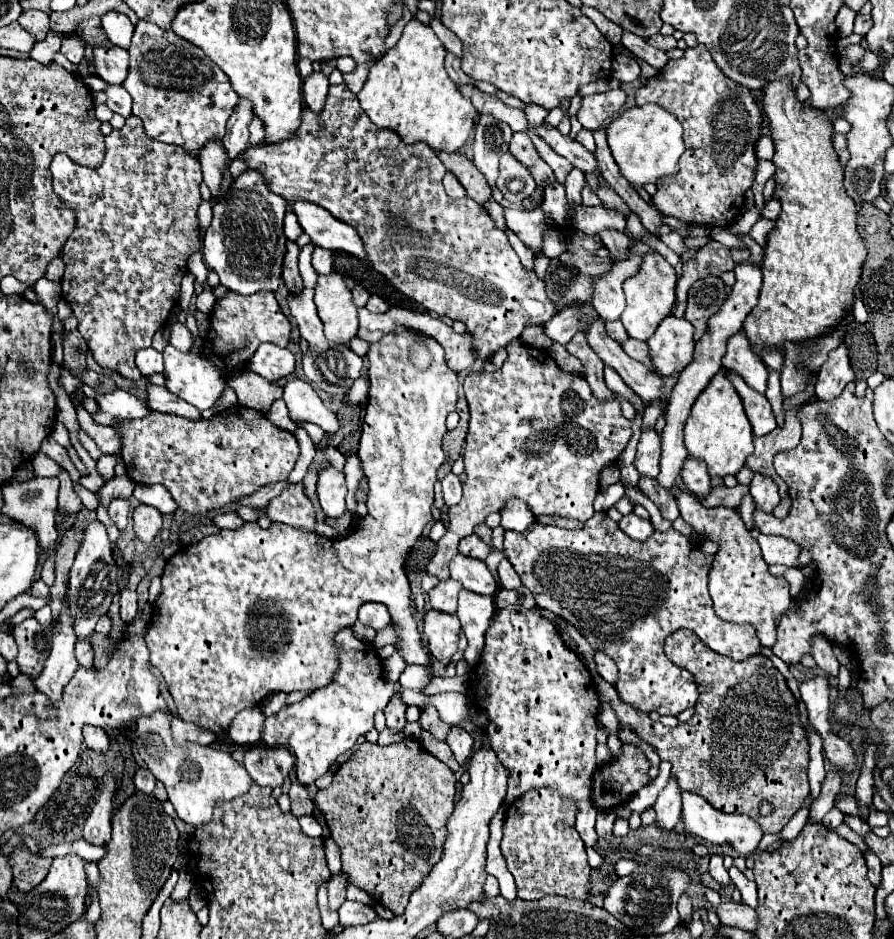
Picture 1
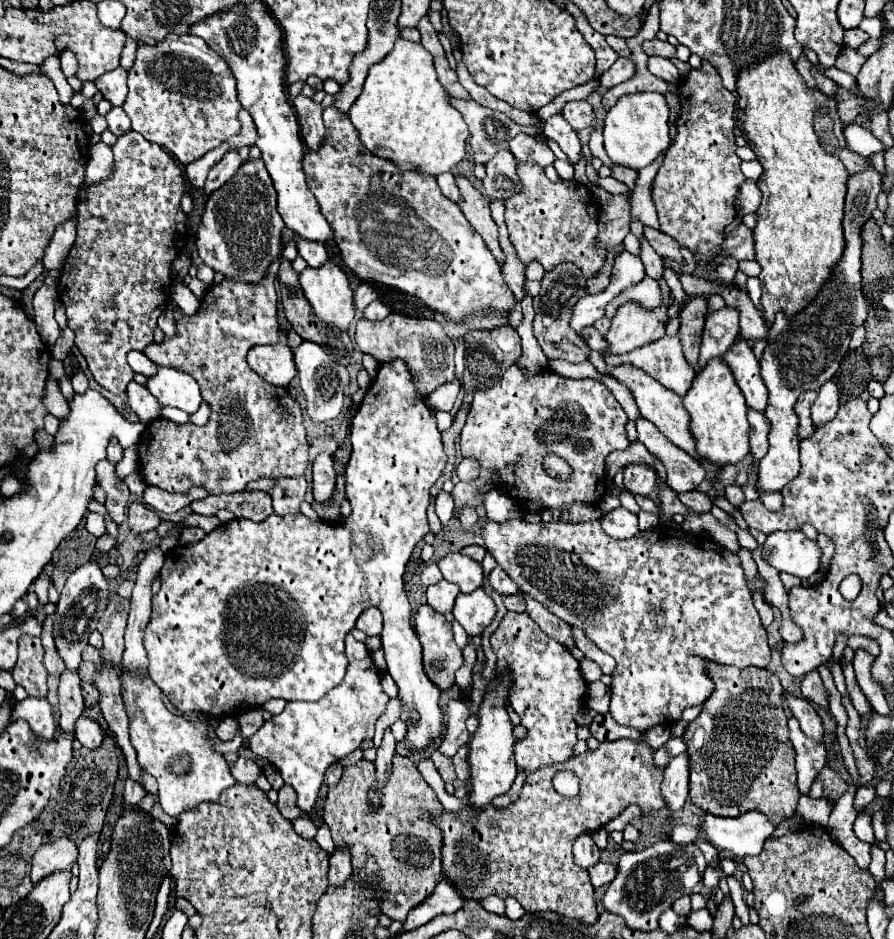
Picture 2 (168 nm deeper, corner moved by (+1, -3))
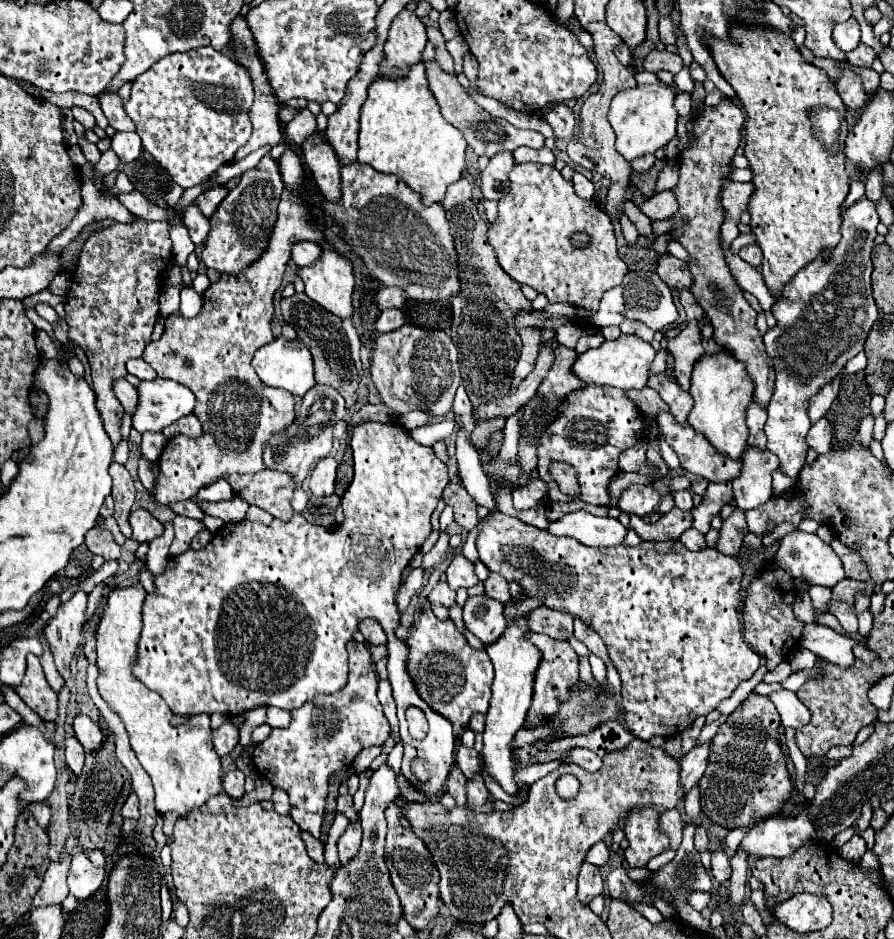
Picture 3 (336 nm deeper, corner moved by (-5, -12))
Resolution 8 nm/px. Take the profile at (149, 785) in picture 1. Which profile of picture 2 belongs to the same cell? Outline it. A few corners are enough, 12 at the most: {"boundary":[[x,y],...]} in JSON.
{"boundary":[[128,778],[124,784],[124,802],[136,806],[146,790]]}

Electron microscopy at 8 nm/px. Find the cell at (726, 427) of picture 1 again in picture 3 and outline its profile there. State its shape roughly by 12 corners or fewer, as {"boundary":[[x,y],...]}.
{"boundary":[[726,351],[696,363],[688,423],[730,459],[754,383]]}

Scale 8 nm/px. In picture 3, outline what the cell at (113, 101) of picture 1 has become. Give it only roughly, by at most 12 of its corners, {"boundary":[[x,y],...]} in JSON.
{"boundary":[[116,131],[112,149],[132,163],[142,153],[142,141],[136,133]]}

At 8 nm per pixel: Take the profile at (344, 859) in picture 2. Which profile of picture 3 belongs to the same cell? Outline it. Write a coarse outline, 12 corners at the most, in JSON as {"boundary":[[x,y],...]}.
{"boundary":[[360,823],[348,825],[338,839],[342,865],[352,861],[360,849]]}

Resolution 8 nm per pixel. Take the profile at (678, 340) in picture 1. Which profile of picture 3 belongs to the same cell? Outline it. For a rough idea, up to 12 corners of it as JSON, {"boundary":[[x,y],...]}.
{"boundary":[[654,373],[646,385],[658,391],[680,423],[694,399],[676,383],[674,375]]}

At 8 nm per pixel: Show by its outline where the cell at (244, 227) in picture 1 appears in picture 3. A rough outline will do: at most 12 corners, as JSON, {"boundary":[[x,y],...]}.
{"boundary":[[264,155],[210,217],[200,255],[238,275],[270,241],[284,191]]}

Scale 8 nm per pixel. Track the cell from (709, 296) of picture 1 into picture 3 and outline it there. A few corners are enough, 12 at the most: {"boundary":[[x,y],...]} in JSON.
{"boundary":[[700,323],[670,341],[674,377],[688,391],[692,369],[704,357]]}

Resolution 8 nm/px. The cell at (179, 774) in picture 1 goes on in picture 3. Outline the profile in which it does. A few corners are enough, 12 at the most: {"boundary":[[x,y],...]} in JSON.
{"boundary":[[142,585],[98,627],[100,695],[126,725],[156,809],[186,817],[224,791],[210,715],[170,725],[132,675]]}

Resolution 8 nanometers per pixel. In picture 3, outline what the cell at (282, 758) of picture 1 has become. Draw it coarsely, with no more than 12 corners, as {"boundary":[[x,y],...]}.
{"boundary":[[241,770],[224,775],[224,791],[240,799],[246,775]]}

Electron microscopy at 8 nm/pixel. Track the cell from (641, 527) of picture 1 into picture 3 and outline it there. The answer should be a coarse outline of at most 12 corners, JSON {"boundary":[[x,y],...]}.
{"boundary":[[572,511],[548,527],[592,547],[620,545],[630,529],[614,517]]}

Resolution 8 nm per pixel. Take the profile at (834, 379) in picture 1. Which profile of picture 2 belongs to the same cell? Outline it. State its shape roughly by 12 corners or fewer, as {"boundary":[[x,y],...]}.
{"boundary":[[820,386],[812,404],[814,428],[824,426],[838,412],[838,386]]}

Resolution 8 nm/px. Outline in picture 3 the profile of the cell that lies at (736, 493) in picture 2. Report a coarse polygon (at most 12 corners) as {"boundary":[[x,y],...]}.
{"boundary":[[736,507],[720,529],[716,549],[736,555],[748,533],[746,513]]}

